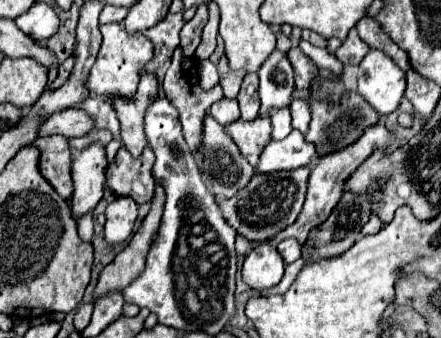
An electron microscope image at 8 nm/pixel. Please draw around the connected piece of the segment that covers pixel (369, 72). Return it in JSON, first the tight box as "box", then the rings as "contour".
{"box":[358,49,406,115],"contour":[[[372,49],[360,63],[358,93],[376,109],[378,115],[390,115],[398,105],[406,89],[406,75],[384,51]]]}

